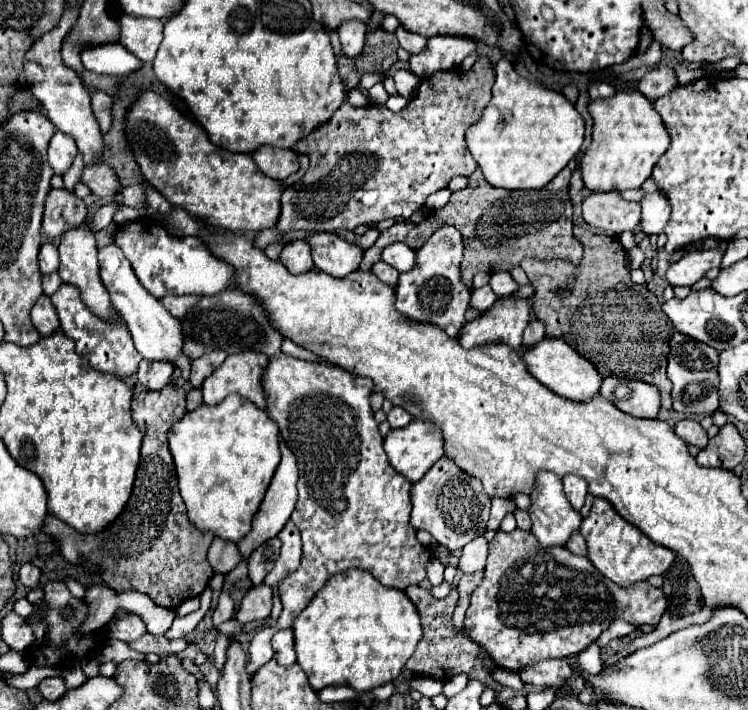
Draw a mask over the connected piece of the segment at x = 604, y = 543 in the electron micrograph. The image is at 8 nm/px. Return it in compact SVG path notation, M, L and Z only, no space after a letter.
M604 498L594 500L592 512L588 518L584 518L580 534L588 542L590 562L600 570L600 574L604 574L608 580L616 582L618 586L632 586L640 580L646 580L652 574L664 574L676 558L676 554L672 550L668 550L660 544L654 544L634 524L626 522L614 510L614 506Z

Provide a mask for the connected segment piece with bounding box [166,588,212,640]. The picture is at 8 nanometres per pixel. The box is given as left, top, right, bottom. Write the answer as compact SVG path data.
M206 588L206 590L200 594L200 602L202 602L202 606L200 606L196 612L184 616L184 618L176 618L174 624L172 624L172 630L168 630L166 636L168 636L170 640L188 636L188 634L198 626L198 622L204 618L204 614L210 610L210 598L212 598L212 588Z

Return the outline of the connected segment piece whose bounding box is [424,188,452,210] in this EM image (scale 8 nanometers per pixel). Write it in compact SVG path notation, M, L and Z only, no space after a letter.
M444 188L444 190L440 190L440 192L436 192L436 194L432 194L430 198L428 198L428 202L426 202L426 210L438 210L438 208L442 208L442 206L446 206L448 204L448 198L450 198L450 190L448 188Z

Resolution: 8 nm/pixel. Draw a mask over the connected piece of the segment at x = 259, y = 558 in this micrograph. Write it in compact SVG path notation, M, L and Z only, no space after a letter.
M270 538L252 552L250 562L248 562L252 584L262 584L266 574L274 568L274 564L280 556L280 546L282 546L280 538Z

